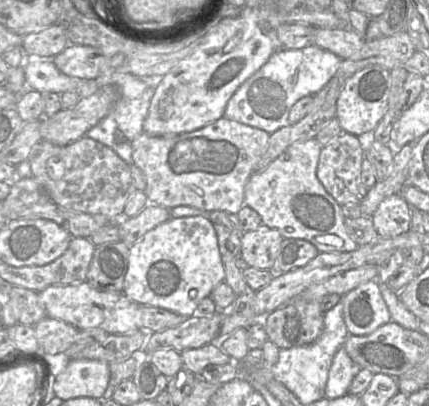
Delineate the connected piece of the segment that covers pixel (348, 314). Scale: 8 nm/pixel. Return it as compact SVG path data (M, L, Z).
M376 280L360 284L341 296L343 319L349 335L367 335L391 322L391 315Z

